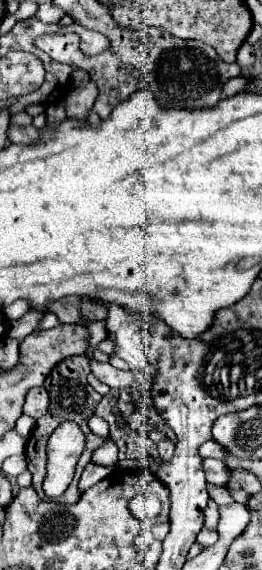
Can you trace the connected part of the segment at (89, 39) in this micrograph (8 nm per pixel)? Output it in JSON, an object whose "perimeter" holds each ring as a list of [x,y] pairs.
{"perimeter":[[[71,24],[69,32],[79,34],[79,38],[81,38],[81,50],[95,50],[95,54],[101,54],[109,46],[109,40],[103,34],[85,30],[85,28],[77,26],[77,24]]]}

